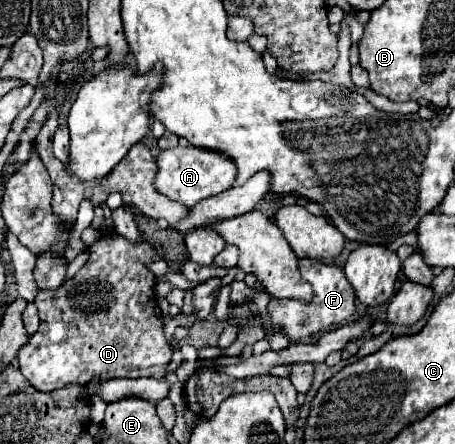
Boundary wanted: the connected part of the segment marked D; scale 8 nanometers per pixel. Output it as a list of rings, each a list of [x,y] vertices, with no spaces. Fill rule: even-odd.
[[[116,231],[102,233],[100,239],[94,241],[86,251],[90,257],[74,277],[66,277],[58,289],[38,291],[34,305],[38,307],[40,327],[34,335],[30,335],[28,343],[20,347],[18,365],[22,375],[40,391],[54,391],[66,383],[86,385],[92,379],[108,377],[162,379],[168,369],[172,349],[162,331],[162,317],[156,315],[156,277],[148,269],[148,263],[162,259],[162,255],[146,239],[128,241]]]

